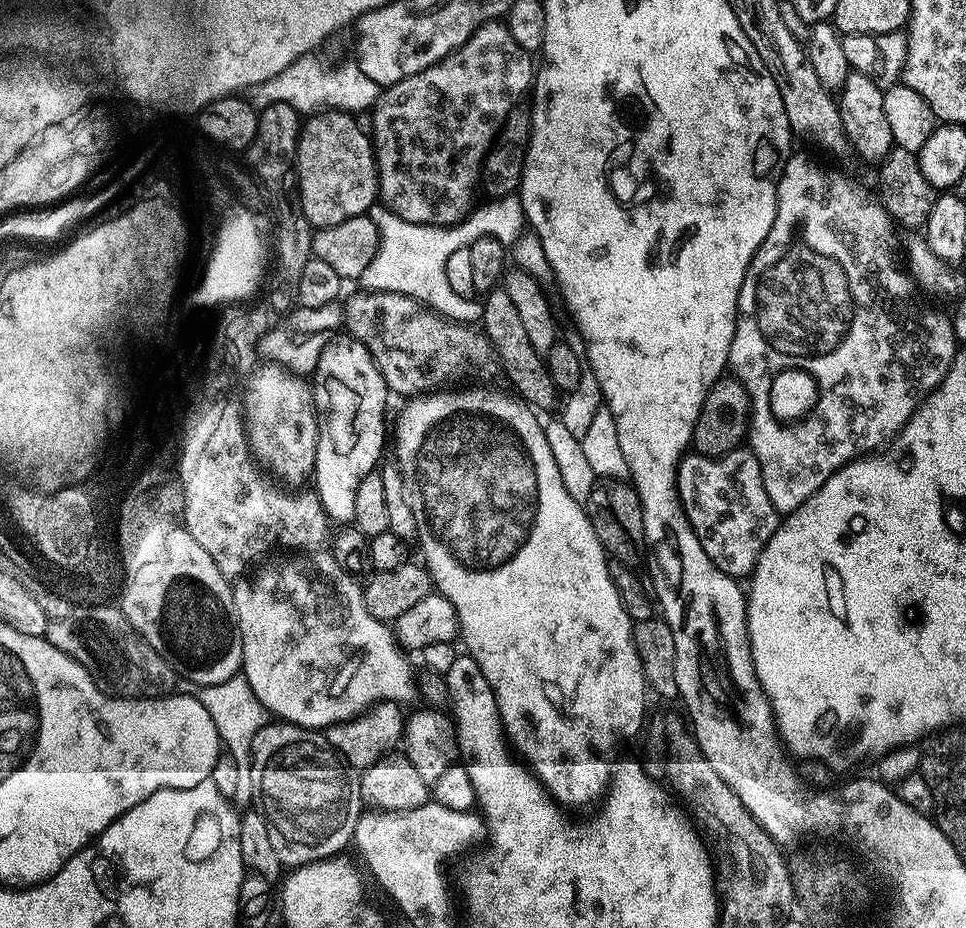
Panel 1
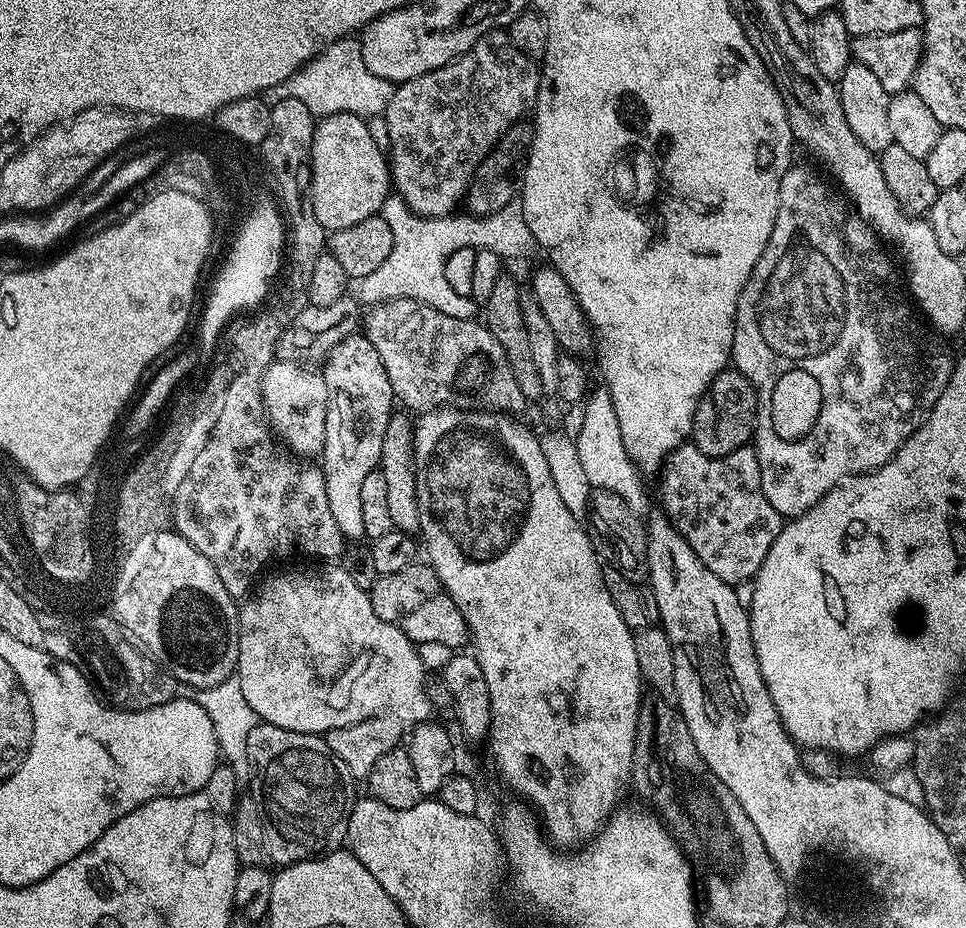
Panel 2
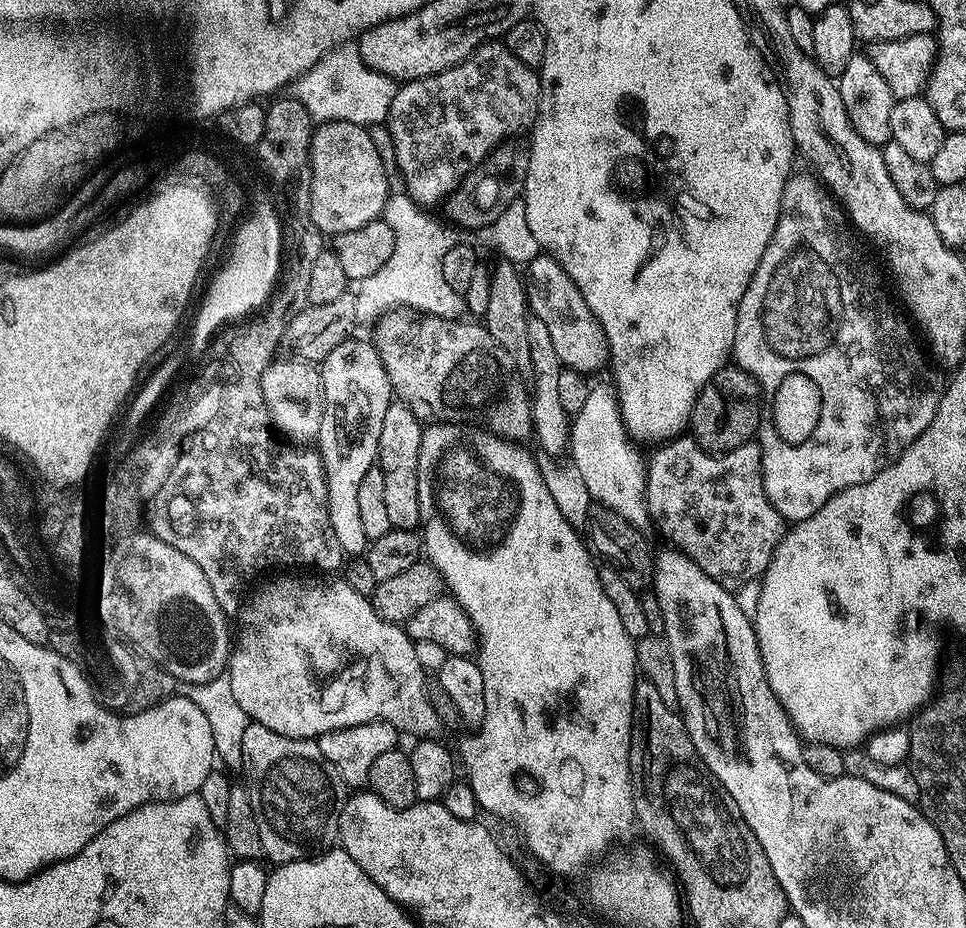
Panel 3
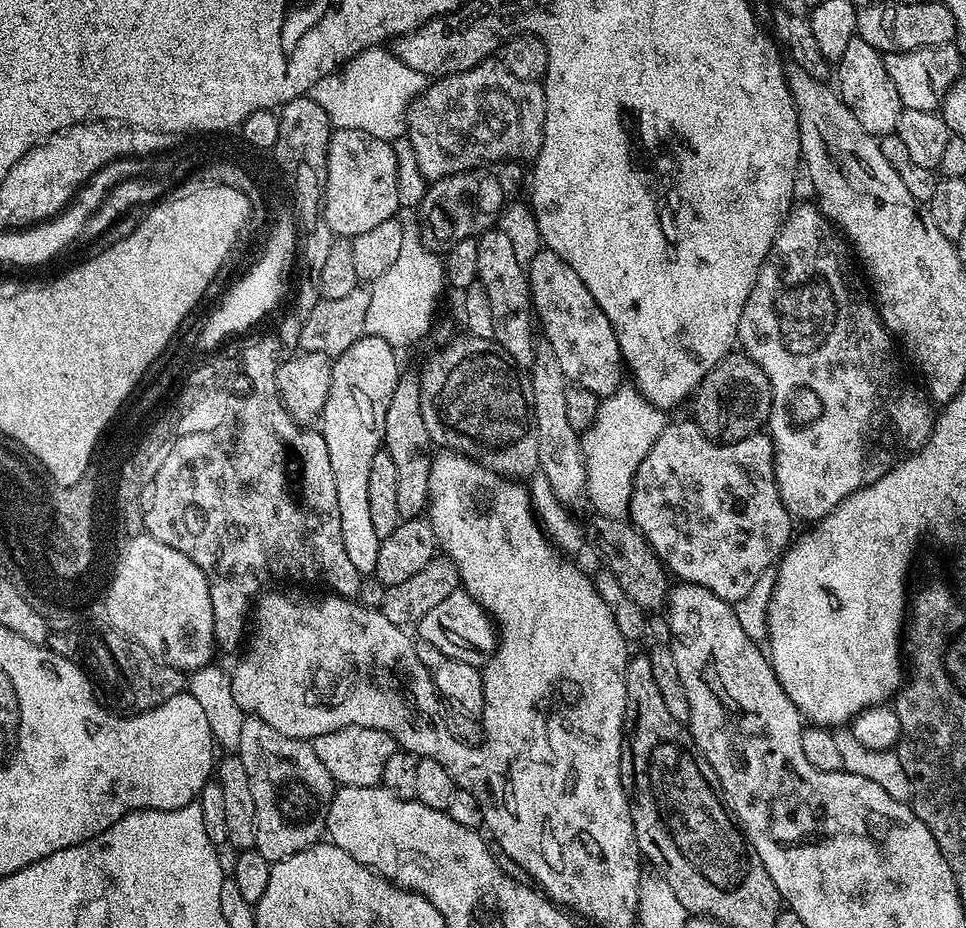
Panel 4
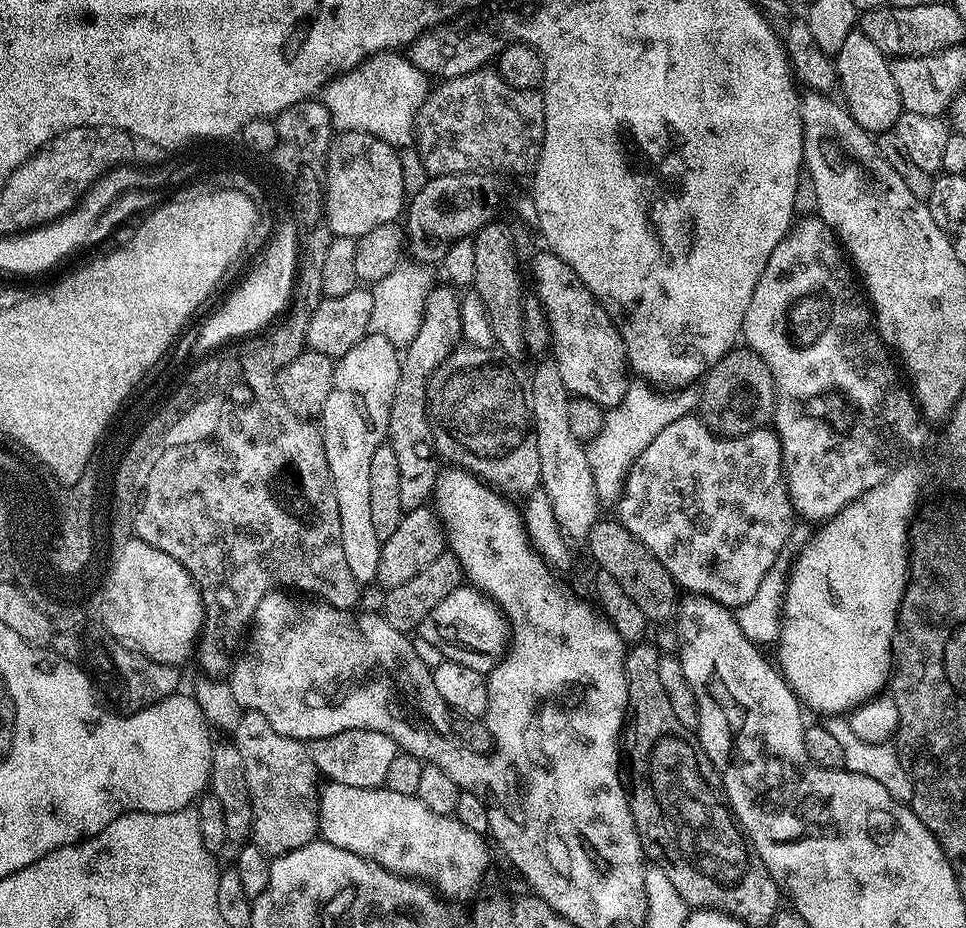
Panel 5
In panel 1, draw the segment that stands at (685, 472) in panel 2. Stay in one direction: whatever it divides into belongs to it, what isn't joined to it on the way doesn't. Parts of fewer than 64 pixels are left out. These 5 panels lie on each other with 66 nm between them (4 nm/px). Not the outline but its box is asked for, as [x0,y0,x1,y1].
[676,450,782,577]

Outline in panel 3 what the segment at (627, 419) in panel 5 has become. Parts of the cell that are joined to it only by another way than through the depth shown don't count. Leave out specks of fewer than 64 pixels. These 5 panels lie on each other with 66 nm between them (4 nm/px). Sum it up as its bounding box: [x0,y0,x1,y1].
[568,383,653,533]

